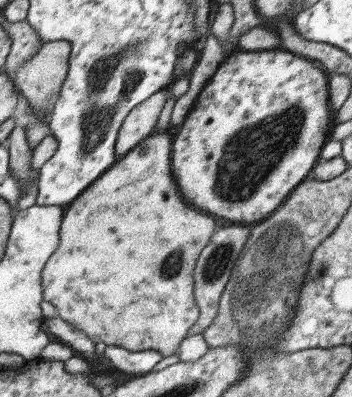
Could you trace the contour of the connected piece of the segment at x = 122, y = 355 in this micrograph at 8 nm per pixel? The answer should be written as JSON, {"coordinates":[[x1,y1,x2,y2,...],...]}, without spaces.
{"coordinates":[[107,345,104,355,111,360,113,367,136,375,153,371,155,365,163,358,159,351,131,352,118,345]]}

